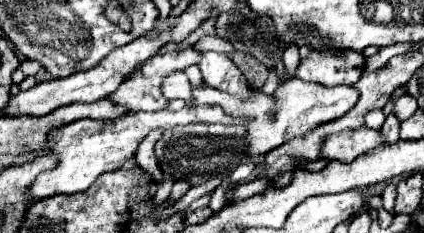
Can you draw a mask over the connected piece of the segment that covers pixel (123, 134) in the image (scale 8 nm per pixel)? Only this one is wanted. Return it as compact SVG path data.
M185 105L181 111L163 109L157 113L131 113L111 121L93 121L93 119L73 121L71 125L55 129L49 135L47 155L57 155L61 163L53 171L41 173L35 179L35 183L31 185L31 195L37 199L45 199L55 193L79 193L83 189L89 189L101 173L121 169L127 159L133 159L141 141L153 129L167 131L177 125L189 125L189 123L239 123L239 121L241 119L227 115L221 105L197 105L197 107Z

